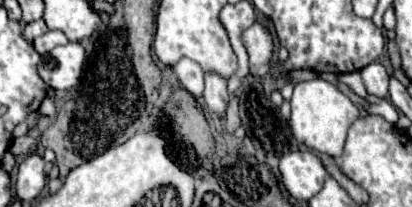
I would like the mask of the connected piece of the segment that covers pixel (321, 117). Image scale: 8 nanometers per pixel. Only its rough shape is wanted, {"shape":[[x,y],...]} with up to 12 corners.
{"shape":[[320,77],[294,85],[290,131],[338,159],[360,115]]}

